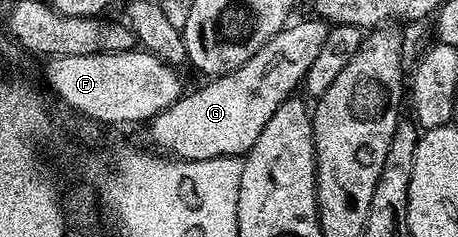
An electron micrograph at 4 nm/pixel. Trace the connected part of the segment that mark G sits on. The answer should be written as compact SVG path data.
M320 18L312 19L297 23L294 21L286 25L279 34L273 35L250 60L243 62L243 66L228 72L225 76L206 79L205 85L195 89L194 92L186 91L169 109L163 110L148 121L150 142L157 148L166 148L173 155L170 157L177 160L210 160L220 156L244 157L245 153L251 150L251 146L255 146L255 138L263 134L263 127L267 126L267 121L275 114L275 110L282 102L290 99L296 87L300 87L305 74L328 36L330 29L328 23Z

